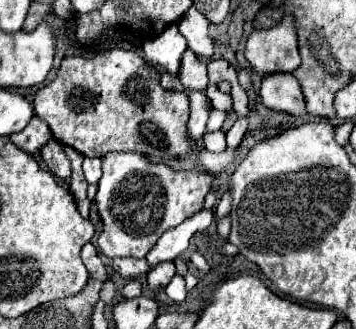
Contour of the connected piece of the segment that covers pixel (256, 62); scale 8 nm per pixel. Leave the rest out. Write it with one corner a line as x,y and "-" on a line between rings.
285,16
277,26
269,30
253,30
245,58
261,78
279,72
293,72
301,64
297,34
293,28
293,18

